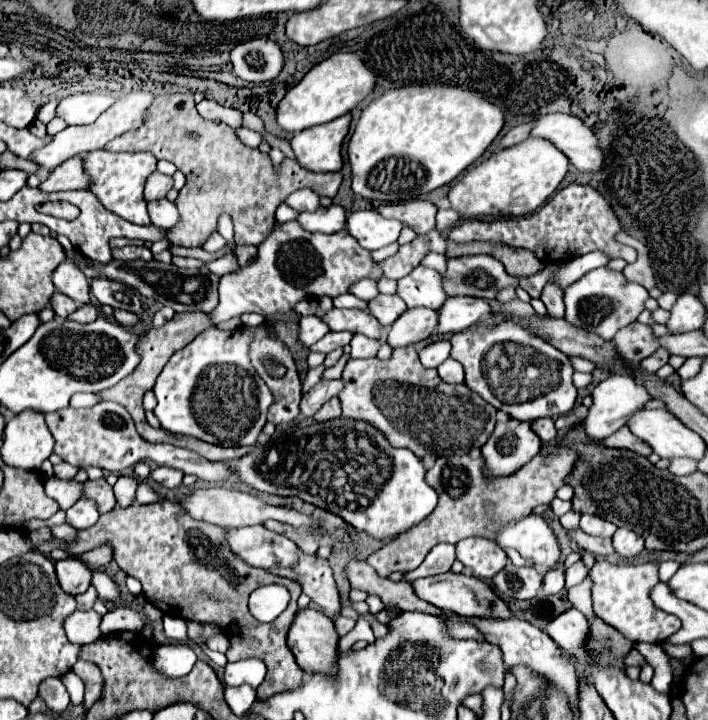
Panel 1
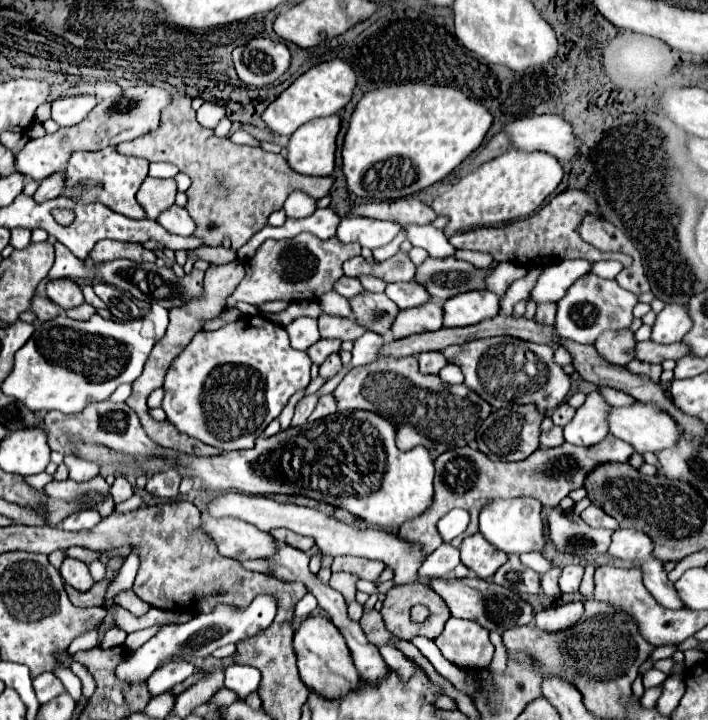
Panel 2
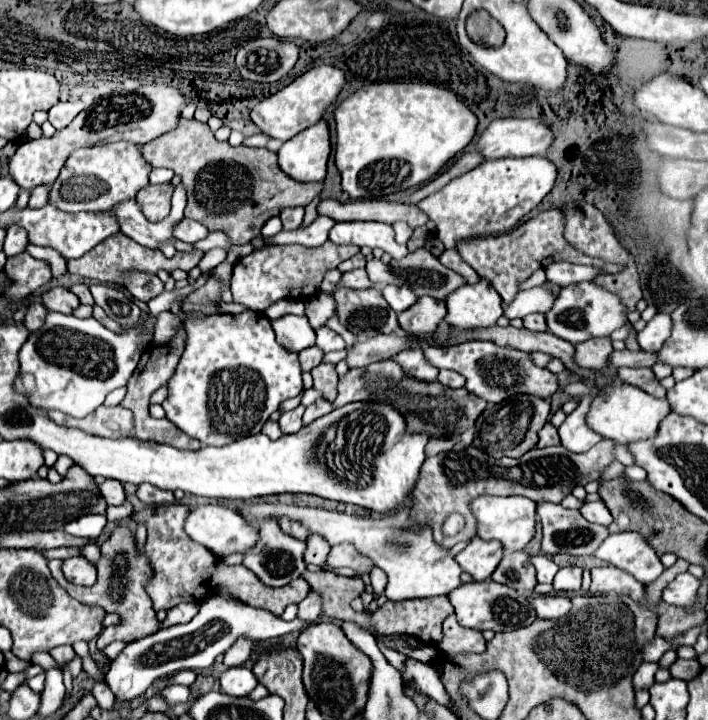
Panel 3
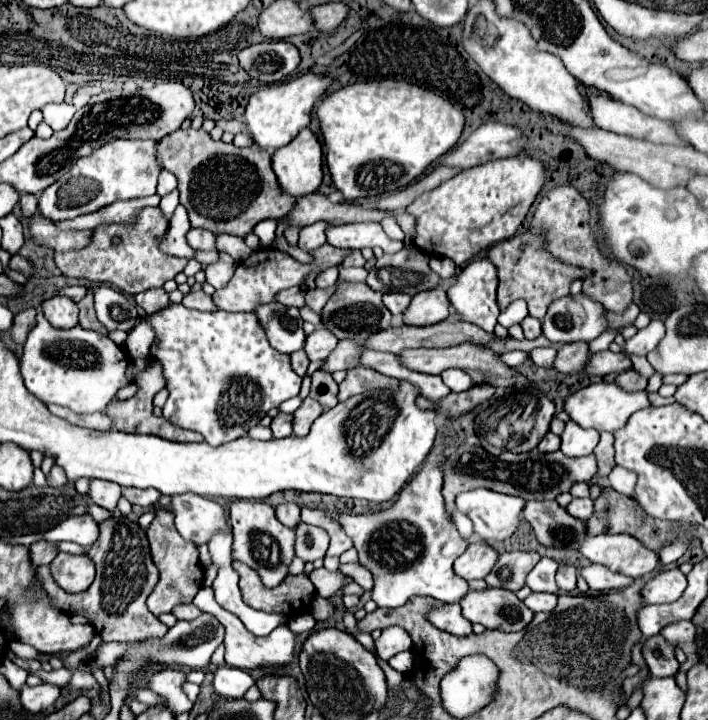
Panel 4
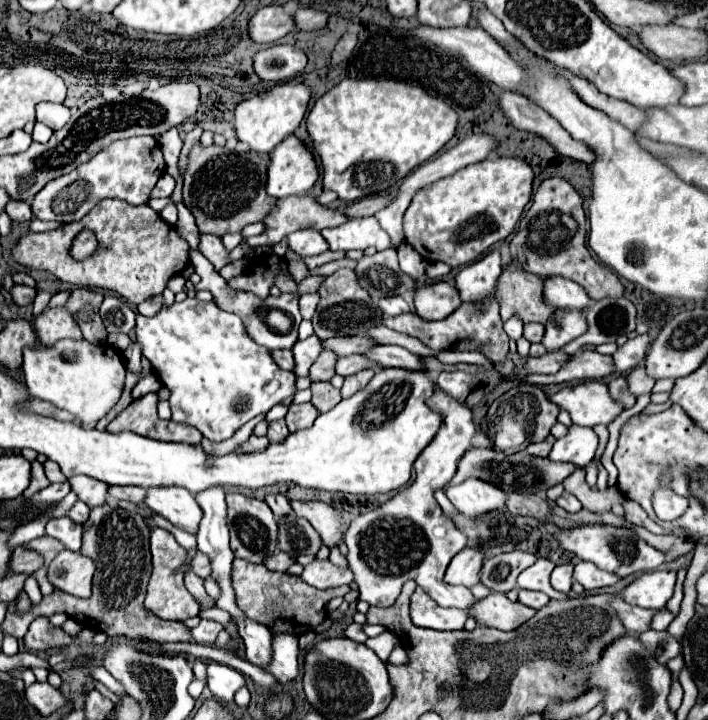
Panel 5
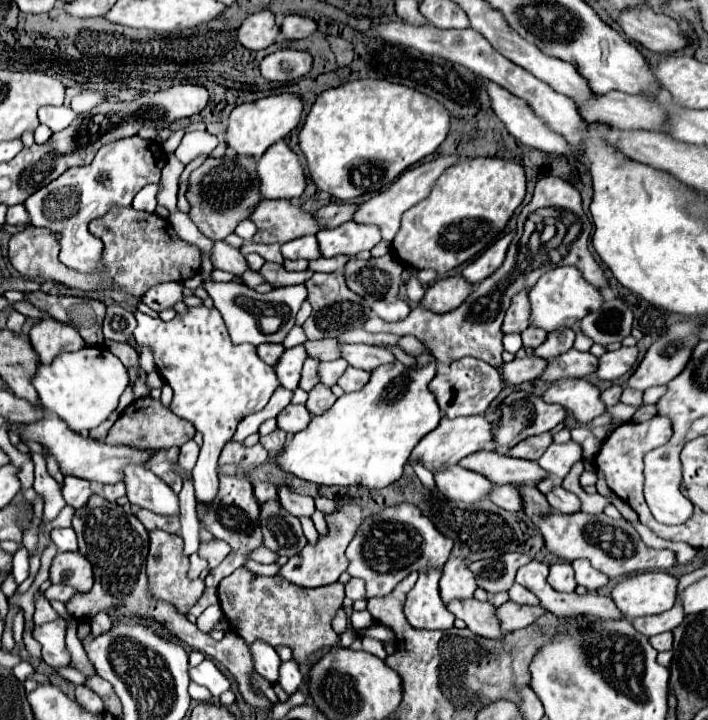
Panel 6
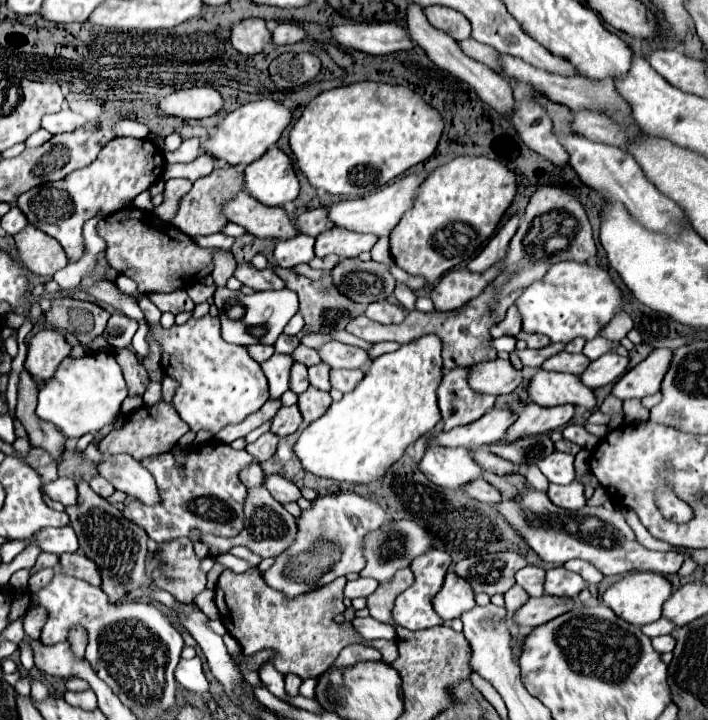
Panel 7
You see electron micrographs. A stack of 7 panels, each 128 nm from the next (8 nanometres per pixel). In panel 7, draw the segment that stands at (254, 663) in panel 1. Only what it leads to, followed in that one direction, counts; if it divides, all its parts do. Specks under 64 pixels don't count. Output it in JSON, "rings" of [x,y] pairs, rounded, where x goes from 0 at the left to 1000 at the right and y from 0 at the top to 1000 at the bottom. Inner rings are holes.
{"rings":[[[280,911],[271,917],[260,917],[260,914],[254,917],[249,928],[249,944],[254,953],[260,953],[268,961],[288,964],[297,958],[297,944],[288,939],[285,917]]]}

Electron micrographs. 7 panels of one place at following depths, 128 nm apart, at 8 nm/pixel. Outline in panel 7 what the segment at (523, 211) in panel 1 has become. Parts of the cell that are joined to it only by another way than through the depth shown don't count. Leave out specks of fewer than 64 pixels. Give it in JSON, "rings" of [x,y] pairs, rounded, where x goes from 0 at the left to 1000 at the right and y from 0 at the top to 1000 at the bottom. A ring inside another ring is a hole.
{"rings":[[[650,217],[638,225],[616,233],[593,261],[593,269],[585,286],[568,300],[562,314],[551,325],[551,353],[568,375],[576,381],[599,383],[605,392],[621,389],[633,375],[644,372],[655,361],[669,358],[678,344],[692,333],[712,294],[720,289],[732,264],[732,250],[723,236],[718,236],[709,225],[692,222],[686,217]]]}

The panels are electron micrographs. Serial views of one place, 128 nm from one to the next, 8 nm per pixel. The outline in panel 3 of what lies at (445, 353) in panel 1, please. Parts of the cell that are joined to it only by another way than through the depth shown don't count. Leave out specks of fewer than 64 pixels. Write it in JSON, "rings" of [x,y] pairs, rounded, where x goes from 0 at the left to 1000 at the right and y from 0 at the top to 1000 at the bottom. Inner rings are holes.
{"rings":[[[593,483],[571,486],[571,489],[559,492],[554,500],[559,500],[571,511],[571,517],[576,517],[576,522],[582,522],[582,525],[602,528],[602,531],[616,531],[616,525],[619,525],[619,511],[613,511],[610,506],[605,506],[599,500],[599,489]]]}

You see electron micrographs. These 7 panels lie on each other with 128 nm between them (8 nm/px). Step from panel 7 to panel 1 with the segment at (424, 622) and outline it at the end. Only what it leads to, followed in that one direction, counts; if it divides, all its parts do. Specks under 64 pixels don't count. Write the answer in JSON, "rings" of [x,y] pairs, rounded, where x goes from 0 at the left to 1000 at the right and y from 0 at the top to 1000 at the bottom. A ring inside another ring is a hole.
{"rings":[[[638,861],[638,864],[633,864],[633,875],[636,875],[636,881],[638,881],[641,886],[647,886],[647,889],[658,889],[658,886],[669,886],[669,889],[675,889],[675,892],[684,889],[684,883],[681,883],[681,881],[675,878],[675,872],[667,869],[667,867],[653,867],[653,864]]]}

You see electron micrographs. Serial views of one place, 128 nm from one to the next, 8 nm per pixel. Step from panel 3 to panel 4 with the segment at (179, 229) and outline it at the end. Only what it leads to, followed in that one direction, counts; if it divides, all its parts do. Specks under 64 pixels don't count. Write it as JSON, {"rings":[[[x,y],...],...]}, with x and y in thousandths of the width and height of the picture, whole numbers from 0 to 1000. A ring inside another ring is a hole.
{"rings":[[[268,317],[263,333],[274,347],[302,347],[305,339],[305,328],[297,319],[285,319],[285,317]]]}

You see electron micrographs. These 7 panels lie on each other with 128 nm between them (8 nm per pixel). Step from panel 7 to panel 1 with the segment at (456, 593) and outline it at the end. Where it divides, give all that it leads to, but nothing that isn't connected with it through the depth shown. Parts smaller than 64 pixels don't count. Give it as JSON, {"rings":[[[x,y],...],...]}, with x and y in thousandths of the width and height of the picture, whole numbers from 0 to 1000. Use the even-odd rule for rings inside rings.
{"rings":[[[658,747],[644,756],[644,775],[667,792],[672,803],[692,806],[703,797],[715,781],[715,767],[695,750],[686,747]]]}

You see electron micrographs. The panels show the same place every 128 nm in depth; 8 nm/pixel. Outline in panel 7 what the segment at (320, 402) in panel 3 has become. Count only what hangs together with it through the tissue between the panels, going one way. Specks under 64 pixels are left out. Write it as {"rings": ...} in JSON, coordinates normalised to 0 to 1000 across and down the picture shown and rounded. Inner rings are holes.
{"rings":[[[398,564],[384,581],[384,600],[395,608],[415,603],[427,589],[427,575],[421,564]]]}

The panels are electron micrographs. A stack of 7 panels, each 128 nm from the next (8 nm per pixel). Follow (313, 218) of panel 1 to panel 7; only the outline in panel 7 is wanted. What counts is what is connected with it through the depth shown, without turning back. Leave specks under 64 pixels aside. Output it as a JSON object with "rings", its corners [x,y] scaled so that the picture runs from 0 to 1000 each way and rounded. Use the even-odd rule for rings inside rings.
{"rings":[[[415,328],[410,333],[395,333],[387,347],[387,361],[398,372],[412,372],[444,358],[444,331],[441,328]]]}

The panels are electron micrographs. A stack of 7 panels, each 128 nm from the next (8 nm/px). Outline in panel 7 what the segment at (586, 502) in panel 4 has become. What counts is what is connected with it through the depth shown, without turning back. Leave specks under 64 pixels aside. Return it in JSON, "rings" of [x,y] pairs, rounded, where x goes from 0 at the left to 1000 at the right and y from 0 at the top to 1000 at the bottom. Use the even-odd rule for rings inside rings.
{"rings":[[[808,669],[802,675],[777,672],[771,686],[780,694],[780,700],[785,700],[785,703],[791,703],[797,708],[819,708],[828,700],[825,675],[819,669]]]}

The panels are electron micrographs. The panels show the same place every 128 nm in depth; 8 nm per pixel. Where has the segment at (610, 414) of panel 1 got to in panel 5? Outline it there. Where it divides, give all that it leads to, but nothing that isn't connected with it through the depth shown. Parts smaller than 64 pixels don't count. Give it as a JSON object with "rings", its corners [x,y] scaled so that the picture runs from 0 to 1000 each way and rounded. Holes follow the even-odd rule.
{"rings":[[[805,592],[802,603],[788,608],[780,628],[777,639],[785,642],[811,642],[816,647],[828,647],[845,622],[845,606],[836,594],[822,594],[822,592]]]}

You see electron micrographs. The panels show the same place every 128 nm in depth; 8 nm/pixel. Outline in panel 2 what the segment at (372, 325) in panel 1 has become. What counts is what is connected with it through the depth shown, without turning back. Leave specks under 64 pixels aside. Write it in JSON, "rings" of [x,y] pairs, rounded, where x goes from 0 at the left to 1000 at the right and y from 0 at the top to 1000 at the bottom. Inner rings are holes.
{"rings":[[[455,436],[455,439],[449,442],[449,450],[452,450],[452,464],[455,464],[455,469],[503,472],[503,469],[508,469],[514,461],[520,461],[520,456],[503,450],[503,444],[480,442],[480,439],[466,439],[466,436]]]}

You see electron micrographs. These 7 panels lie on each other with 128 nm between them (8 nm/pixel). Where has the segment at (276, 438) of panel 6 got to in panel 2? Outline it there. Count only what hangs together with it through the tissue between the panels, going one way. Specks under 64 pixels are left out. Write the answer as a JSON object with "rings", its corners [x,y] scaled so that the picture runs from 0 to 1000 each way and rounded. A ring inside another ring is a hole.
{"rings":[[[435,547],[435,550],[429,550],[429,553],[418,561],[418,572],[415,572],[415,581],[412,581],[412,592],[427,592],[427,589],[432,589],[435,578],[438,578],[441,569],[446,567],[446,556],[449,556],[449,553],[452,553],[449,547]]]}

